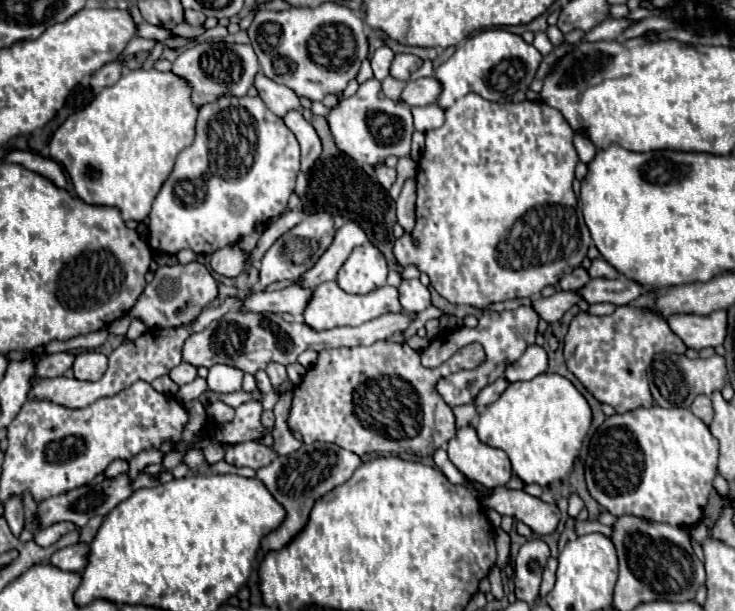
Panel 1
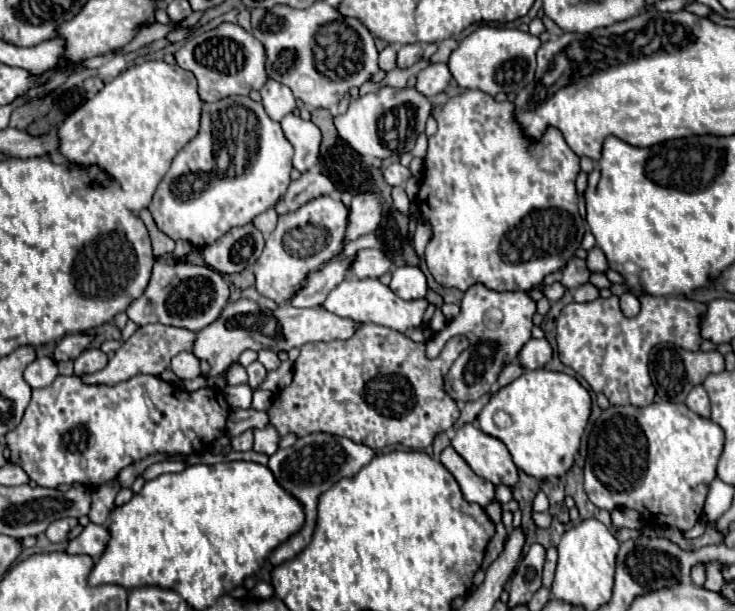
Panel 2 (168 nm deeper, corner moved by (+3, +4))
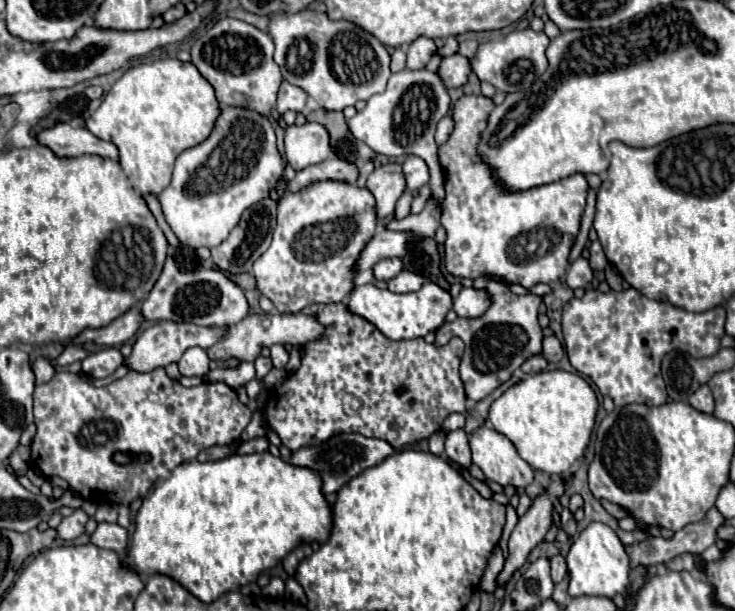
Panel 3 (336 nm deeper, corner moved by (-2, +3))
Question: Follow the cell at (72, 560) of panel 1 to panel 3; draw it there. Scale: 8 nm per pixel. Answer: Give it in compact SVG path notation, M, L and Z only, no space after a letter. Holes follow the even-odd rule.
M98 523L96 531L90 535L90 541L100 549L110 549L122 555L128 545L128 533L118 523Z

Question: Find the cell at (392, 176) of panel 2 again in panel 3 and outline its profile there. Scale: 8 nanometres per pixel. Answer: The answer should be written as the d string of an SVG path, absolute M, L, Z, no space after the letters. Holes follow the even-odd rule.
M408 155L404 159L402 173L404 173L404 179L406 179L406 189L408 191L416 191L416 189L424 187L424 183L428 183L428 167L416 155Z

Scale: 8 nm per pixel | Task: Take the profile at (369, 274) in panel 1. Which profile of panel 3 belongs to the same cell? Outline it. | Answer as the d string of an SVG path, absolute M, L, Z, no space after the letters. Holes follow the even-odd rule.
M398 257L392 259L382 259L380 263L374 265L374 277L376 279L384 279L390 281L392 277L396 277L402 271L402 261Z

